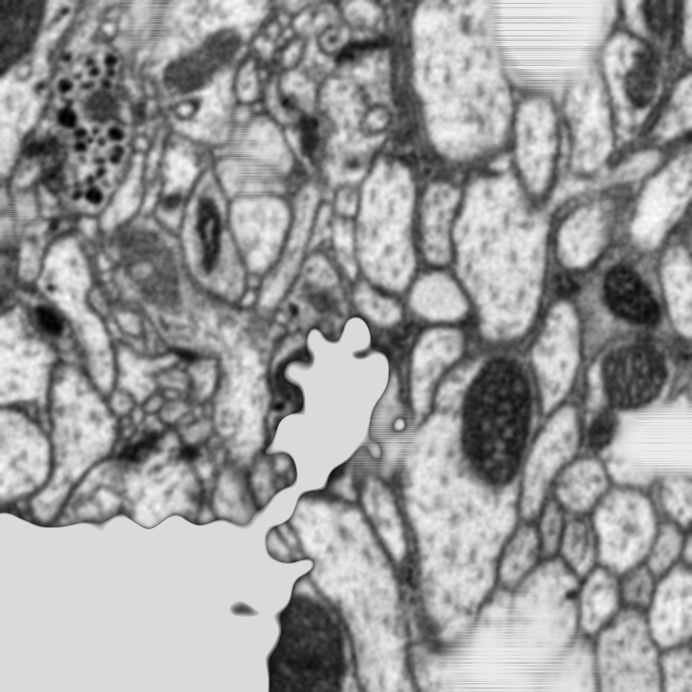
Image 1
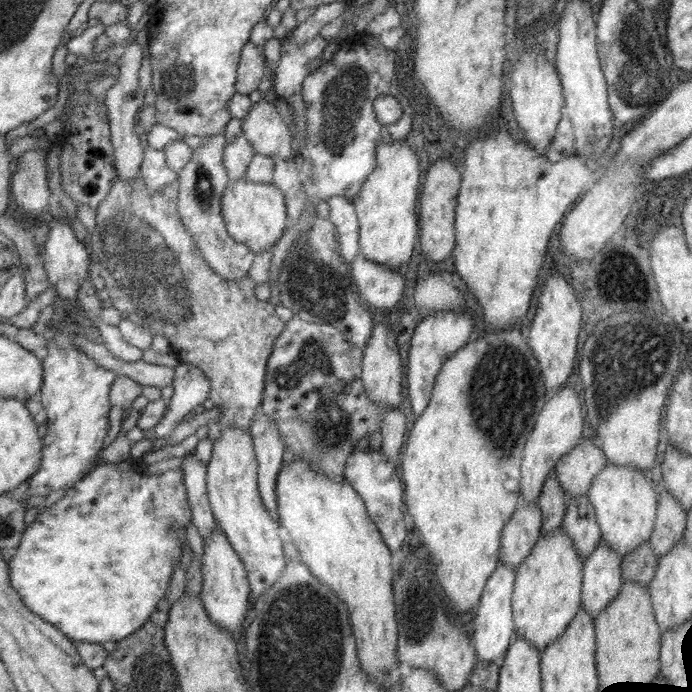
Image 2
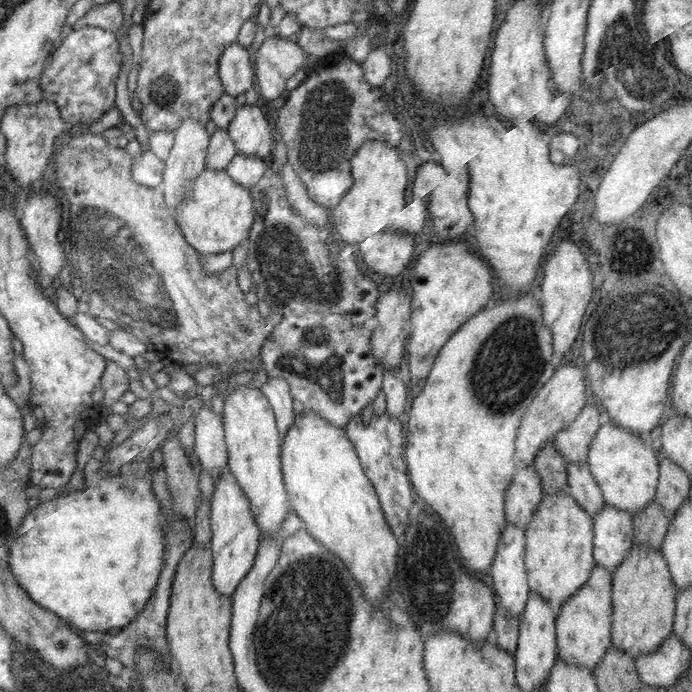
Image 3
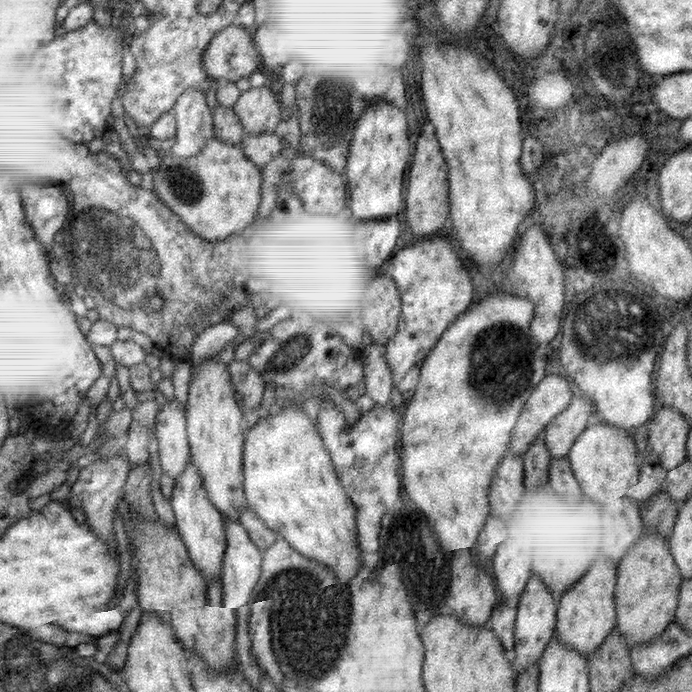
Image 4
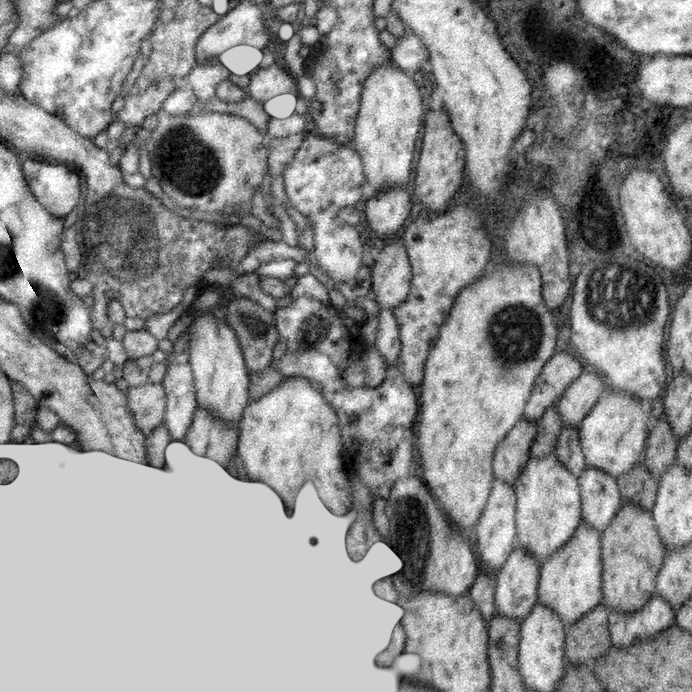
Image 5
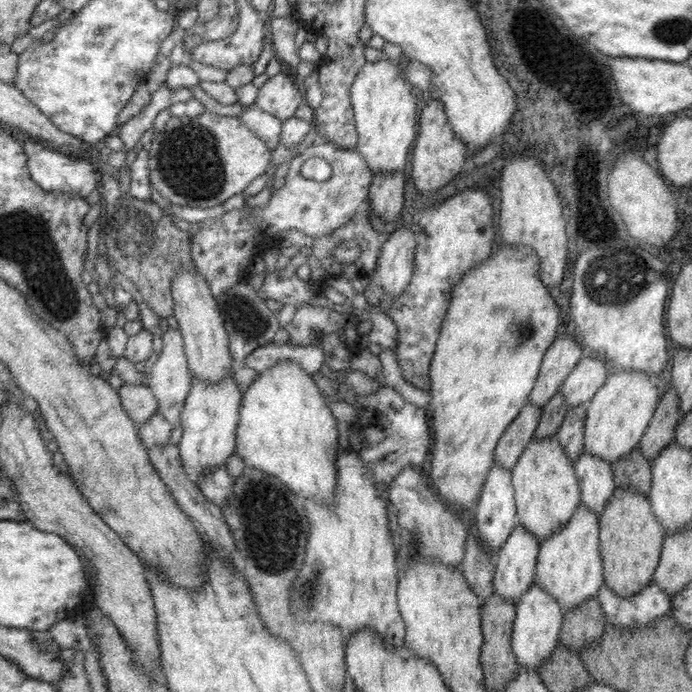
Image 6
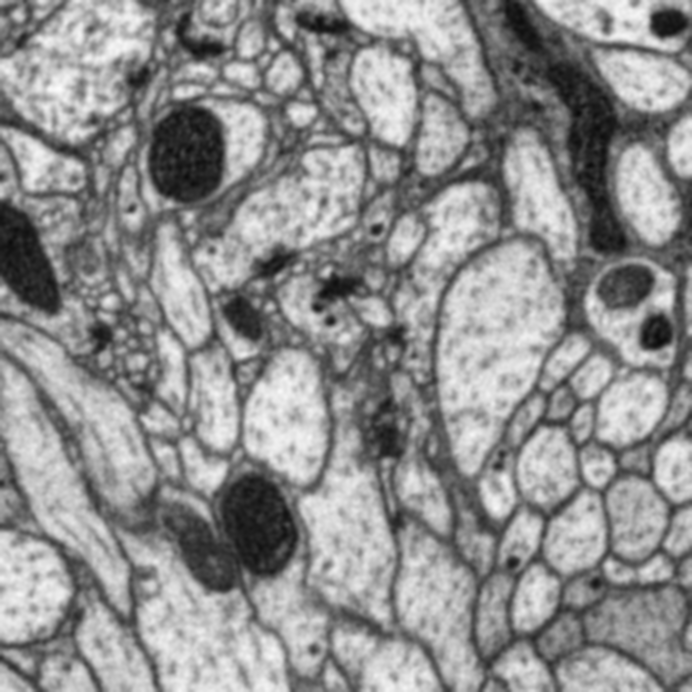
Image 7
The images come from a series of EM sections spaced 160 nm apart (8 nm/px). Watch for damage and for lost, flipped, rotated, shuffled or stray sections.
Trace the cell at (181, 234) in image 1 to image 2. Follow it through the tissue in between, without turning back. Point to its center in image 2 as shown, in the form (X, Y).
(200, 184)

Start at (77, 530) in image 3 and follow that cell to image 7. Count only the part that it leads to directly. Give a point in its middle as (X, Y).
(15, 588)

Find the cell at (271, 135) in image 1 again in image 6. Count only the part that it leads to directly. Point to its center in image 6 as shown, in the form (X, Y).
(279, 96)

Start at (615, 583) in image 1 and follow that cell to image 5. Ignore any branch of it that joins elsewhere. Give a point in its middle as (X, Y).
(599, 498)

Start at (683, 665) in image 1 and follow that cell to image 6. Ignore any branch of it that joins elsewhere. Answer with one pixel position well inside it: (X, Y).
(679, 560)

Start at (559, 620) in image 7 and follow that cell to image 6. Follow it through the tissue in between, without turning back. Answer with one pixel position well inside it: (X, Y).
(562, 672)

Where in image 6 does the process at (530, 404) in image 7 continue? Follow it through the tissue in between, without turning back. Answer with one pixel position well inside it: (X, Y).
(520, 432)

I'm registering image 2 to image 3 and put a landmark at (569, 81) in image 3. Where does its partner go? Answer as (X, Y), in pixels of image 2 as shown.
(580, 62)

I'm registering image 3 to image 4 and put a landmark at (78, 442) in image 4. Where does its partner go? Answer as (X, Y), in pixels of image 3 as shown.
(85, 434)

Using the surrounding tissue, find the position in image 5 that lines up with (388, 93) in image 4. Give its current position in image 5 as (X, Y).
(397, 81)

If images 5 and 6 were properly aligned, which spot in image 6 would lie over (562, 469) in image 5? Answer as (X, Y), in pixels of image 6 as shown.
(561, 475)

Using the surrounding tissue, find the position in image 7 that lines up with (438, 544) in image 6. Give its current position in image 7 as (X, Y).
(437, 550)

